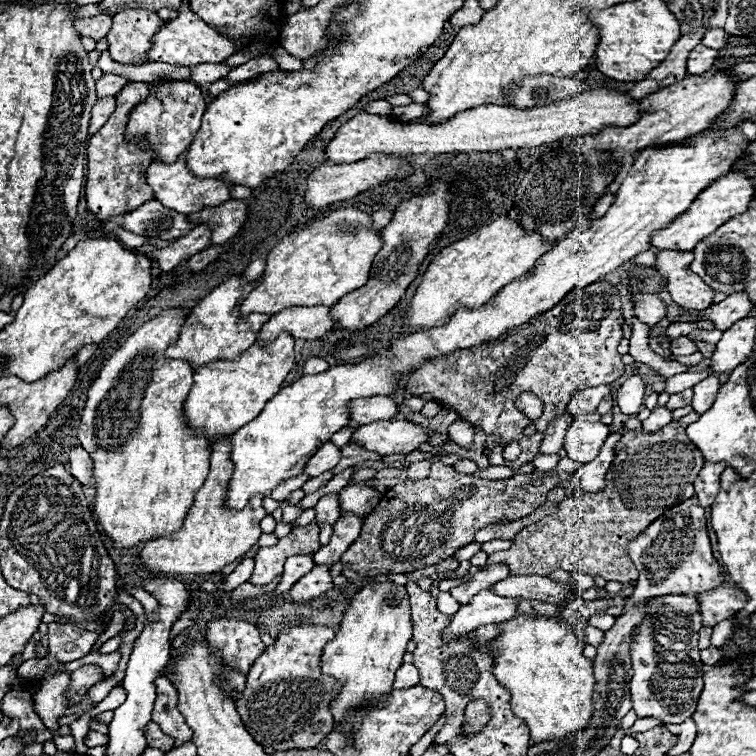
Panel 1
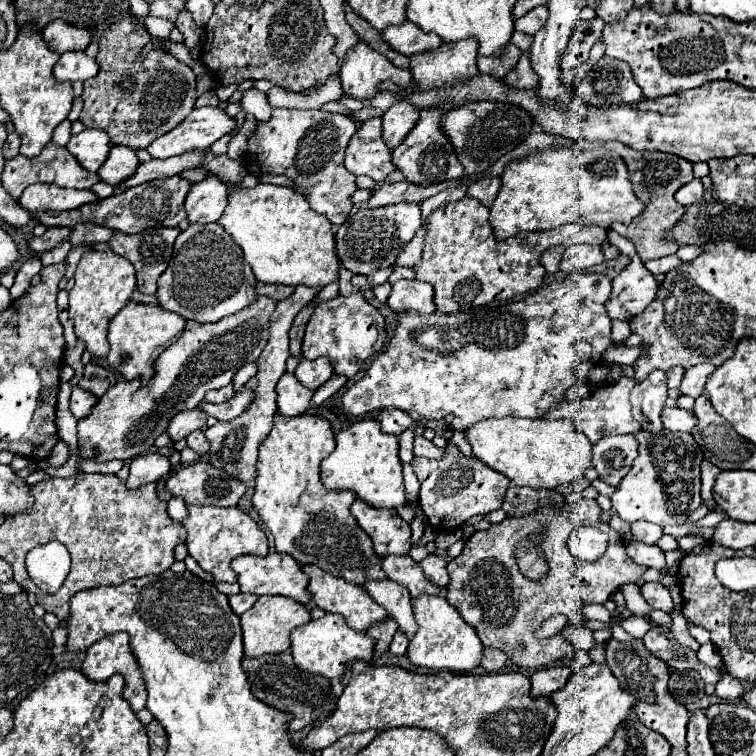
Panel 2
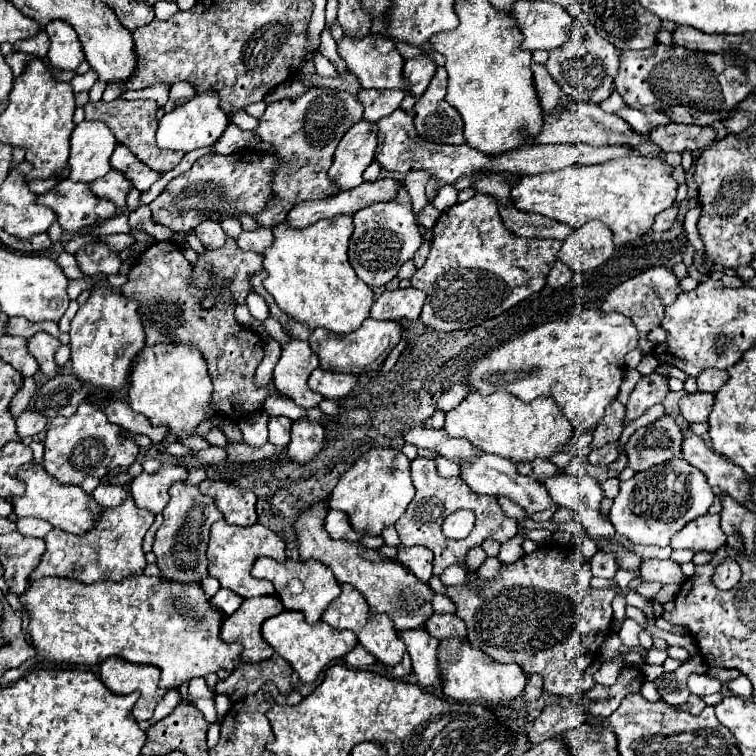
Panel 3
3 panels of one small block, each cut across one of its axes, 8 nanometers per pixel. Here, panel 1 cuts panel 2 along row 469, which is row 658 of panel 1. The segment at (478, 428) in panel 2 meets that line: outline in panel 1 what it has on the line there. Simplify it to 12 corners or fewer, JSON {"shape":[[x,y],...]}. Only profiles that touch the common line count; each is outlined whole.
{"shape":[[562,618],[488,642],[530,744],[592,716],[592,662]]}

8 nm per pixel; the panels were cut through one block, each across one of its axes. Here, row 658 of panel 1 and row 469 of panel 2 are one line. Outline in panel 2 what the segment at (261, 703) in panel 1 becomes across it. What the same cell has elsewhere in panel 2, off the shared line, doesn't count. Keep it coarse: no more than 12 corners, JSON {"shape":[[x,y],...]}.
{"shape":[[276,384],[252,496],[276,552],[360,586],[382,558],[330,492],[330,422],[312,392]]}

